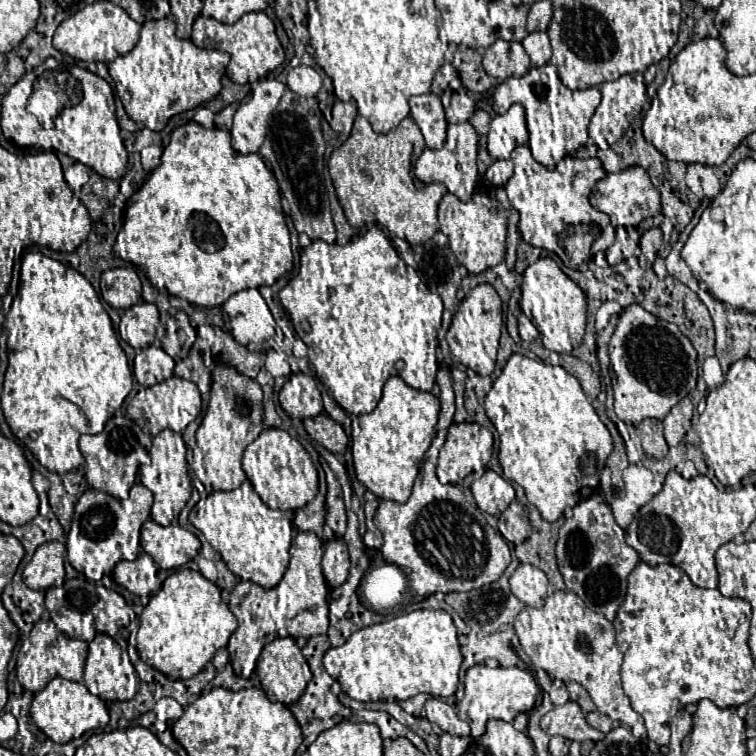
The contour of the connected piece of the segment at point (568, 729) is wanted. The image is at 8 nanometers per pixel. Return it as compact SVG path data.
M567 701L561 707L553 707L543 719L541 719L541 729L547 735L561 735L569 741L599 741L605 735L599 729L593 729L591 725L587 725L585 715L581 711L581 707L575 701Z

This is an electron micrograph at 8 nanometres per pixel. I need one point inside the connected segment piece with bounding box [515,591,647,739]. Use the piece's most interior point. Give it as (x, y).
(572, 643)

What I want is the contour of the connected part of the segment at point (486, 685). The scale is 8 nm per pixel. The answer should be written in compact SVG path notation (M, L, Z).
M475 665L464 677L464 697L457 704L460 719L471 725L471 737L481 737L485 733L489 719L513 721L517 713L529 713L535 707L535 699L539 695L539 685L529 671L519 667L487 667Z

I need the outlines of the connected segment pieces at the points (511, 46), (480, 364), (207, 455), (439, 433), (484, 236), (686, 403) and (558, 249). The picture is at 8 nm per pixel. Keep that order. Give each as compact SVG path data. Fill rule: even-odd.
M497 39L491 47L485 49L483 67L489 75L501 81L507 77L521 77L523 73L527 73L529 65L531 65L529 55L517 41Z
M481 283L469 291L469 295L459 305L457 313L453 315L451 327L447 331L447 343L453 355L455 363L463 363L465 367L473 369L479 375L491 375L495 369L495 357L497 357L497 345L503 325L503 311L501 311L501 299L493 285Z
M215 365L213 387L207 413L197 429L196 447L191 464L195 476L202 482L208 494L214 491L237 489L245 479L241 469L241 457L251 441L263 431L263 391L257 381L237 373L231 367Z
M441 365L437 373L437 385L441 389L441 415L435 427L435 437L429 451L423 457L423 465L413 485L413 493L407 503L381 501L375 513L375 525L383 533L383 559L387 563L399 565L411 581L417 595L427 597L437 591L471 591L487 583L497 581L507 565L511 563L511 553L503 535L493 529L481 515L475 503L469 503L463 489L457 485L443 485L435 475L437 453L445 443L447 429L453 423L455 413L455 393L449 367Z
M447 193L439 201L439 225L449 237L449 247L457 261L473 275L493 267L505 259L505 235L507 235L507 209L491 195L475 193L467 203Z
M689 397L679 401L679 405L675 405L665 415L663 427L665 427L665 441L667 441L667 445L677 445L685 437L685 433L691 427L691 415L693 415L693 405L691 405Z
M521 145L511 153L511 161L515 165L513 177L507 181L505 191L509 197L511 207L519 211L519 231L521 237L531 243L533 247L541 247L547 251L553 251L561 257L565 265L569 265L569 255L561 243L561 233L567 227L587 225L589 231L593 231L595 239L591 245L591 253L605 251L615 241L615 229L605 213L595 209L589 203L589 193L595 187L599 179L603 179L607 173L603 171L603 165L599 159L577 159L577 157L565 157L553 171L539 165L529 147Z

